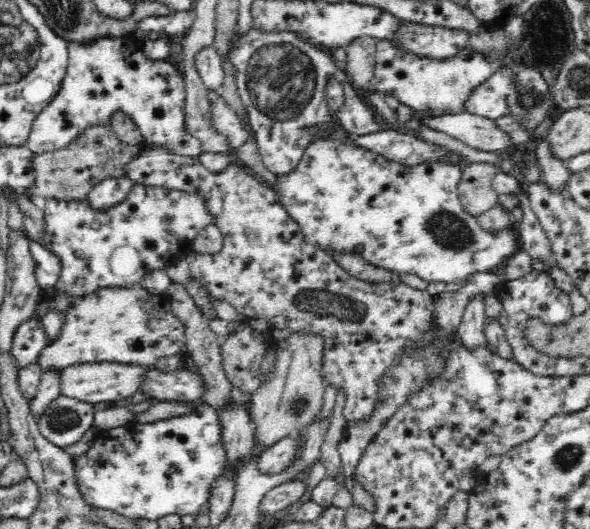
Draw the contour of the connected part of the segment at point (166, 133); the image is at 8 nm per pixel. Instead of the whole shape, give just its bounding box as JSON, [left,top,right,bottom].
[27,33,202,157]

